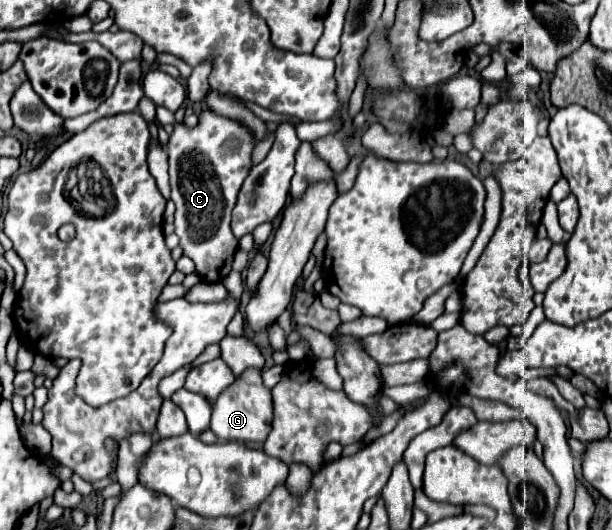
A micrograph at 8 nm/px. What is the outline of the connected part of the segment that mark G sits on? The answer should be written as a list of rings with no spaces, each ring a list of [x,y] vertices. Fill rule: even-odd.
[[[248,369],[216,401],[216,407],[212,409],[210,429],[214,431],[214,435],[220,441],[254,441],[254,443],[264,443],[268,439],[268,433],[272,431],[272,419],[274,419],[272,391],[264,387],[258,369]]]

